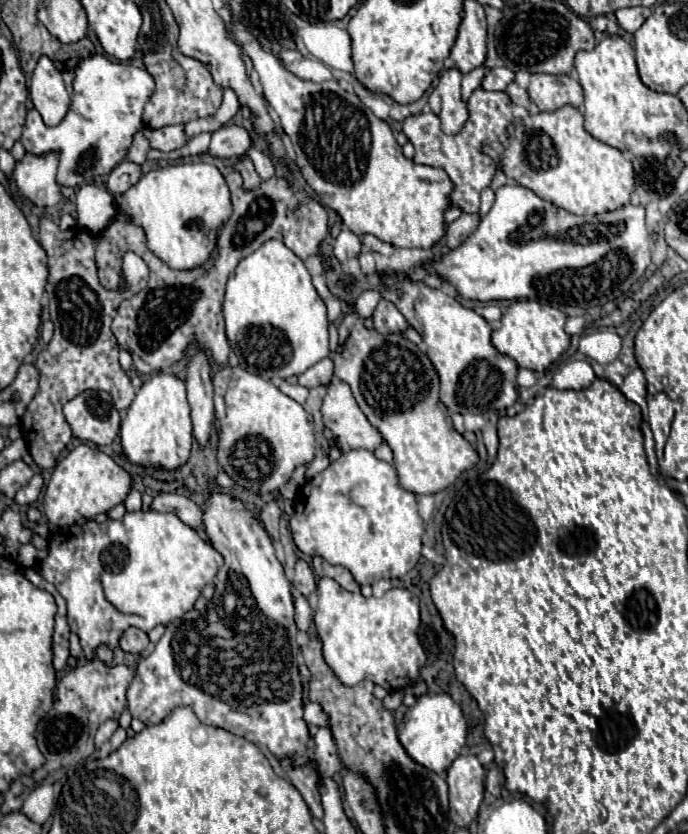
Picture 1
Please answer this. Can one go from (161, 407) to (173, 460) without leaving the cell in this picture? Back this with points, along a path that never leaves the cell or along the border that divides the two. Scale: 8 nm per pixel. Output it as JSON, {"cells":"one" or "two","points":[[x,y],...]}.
{"cells":"one","points":[[159,442],[173,458]]}

